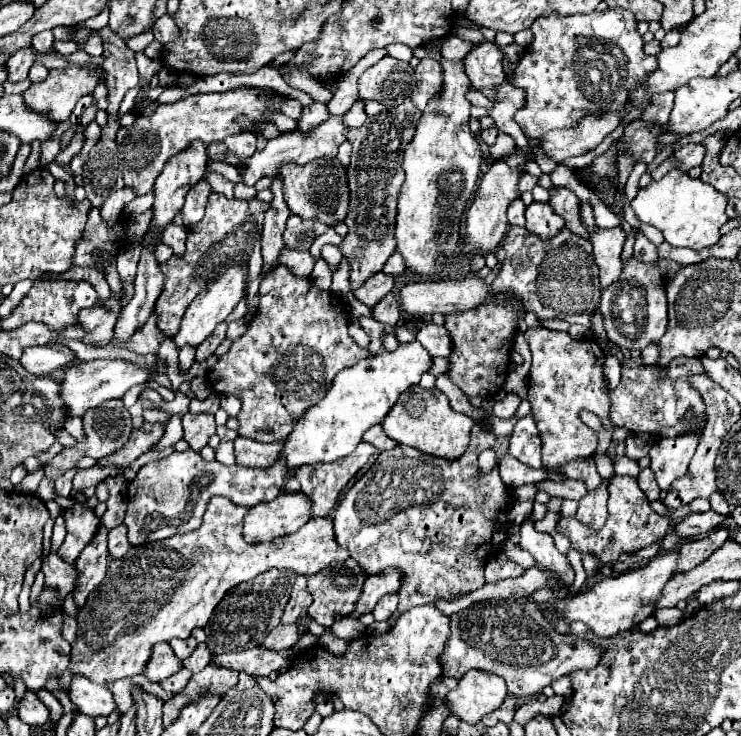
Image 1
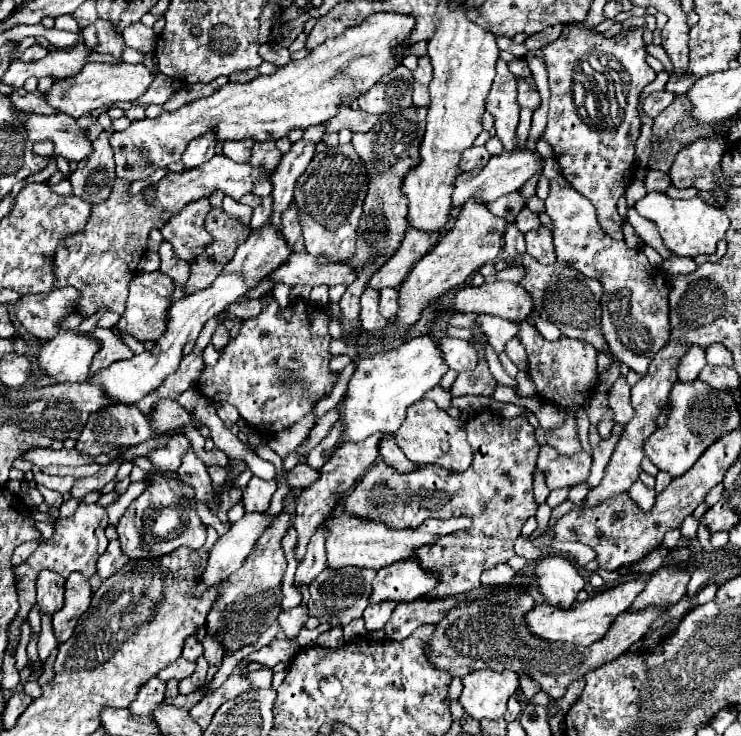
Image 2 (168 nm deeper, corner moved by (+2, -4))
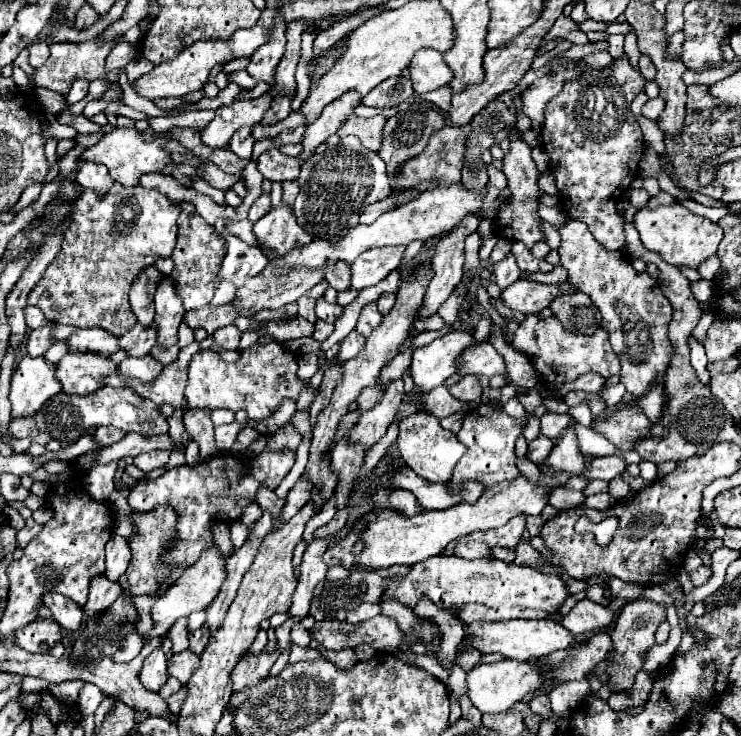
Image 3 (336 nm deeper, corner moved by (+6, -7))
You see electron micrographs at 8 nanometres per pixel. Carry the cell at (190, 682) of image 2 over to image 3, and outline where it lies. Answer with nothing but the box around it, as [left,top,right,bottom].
[166,686,184,716]

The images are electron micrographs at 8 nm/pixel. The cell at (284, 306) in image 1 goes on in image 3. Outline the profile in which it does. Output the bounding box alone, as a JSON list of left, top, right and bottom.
[184,342,306,420]

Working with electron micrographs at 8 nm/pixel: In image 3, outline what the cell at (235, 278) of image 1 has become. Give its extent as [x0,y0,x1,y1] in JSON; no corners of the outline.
[254,204,312,256]

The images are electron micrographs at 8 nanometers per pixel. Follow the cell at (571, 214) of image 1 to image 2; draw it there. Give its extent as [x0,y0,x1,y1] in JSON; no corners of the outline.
[546,179,668,377]

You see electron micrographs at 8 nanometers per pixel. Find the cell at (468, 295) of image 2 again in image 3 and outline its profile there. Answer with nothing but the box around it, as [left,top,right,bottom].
[502,278,578,314]

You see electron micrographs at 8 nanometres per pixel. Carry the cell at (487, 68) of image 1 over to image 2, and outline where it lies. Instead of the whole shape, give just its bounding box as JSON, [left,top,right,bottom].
[486,61,520,151]

